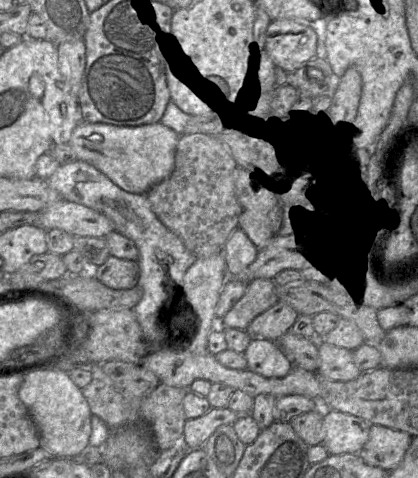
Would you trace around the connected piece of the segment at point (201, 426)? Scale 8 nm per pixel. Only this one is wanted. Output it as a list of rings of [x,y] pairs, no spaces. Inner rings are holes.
[[[226,408],[211,410],[195,419],[187,419],[184,426],[184,440],[189,449],[202,447],[221,425],[234,424],[242,415]]]

